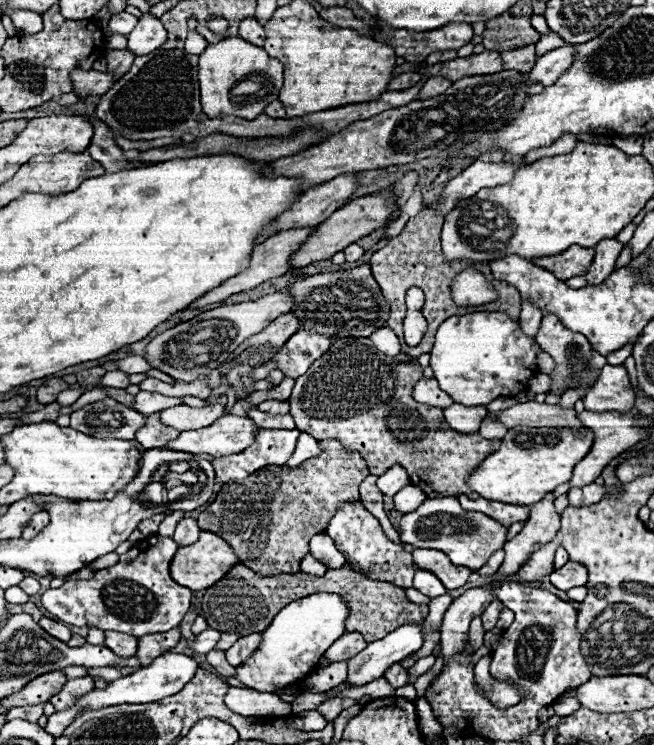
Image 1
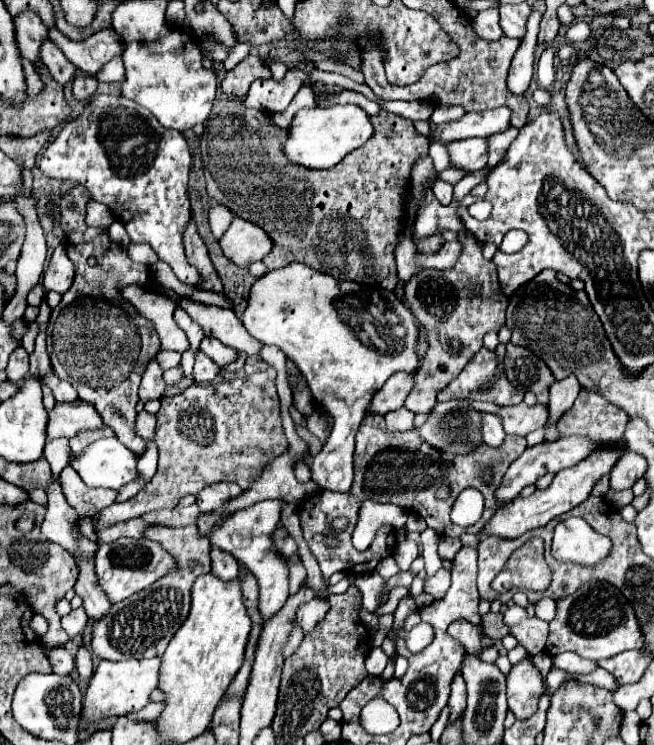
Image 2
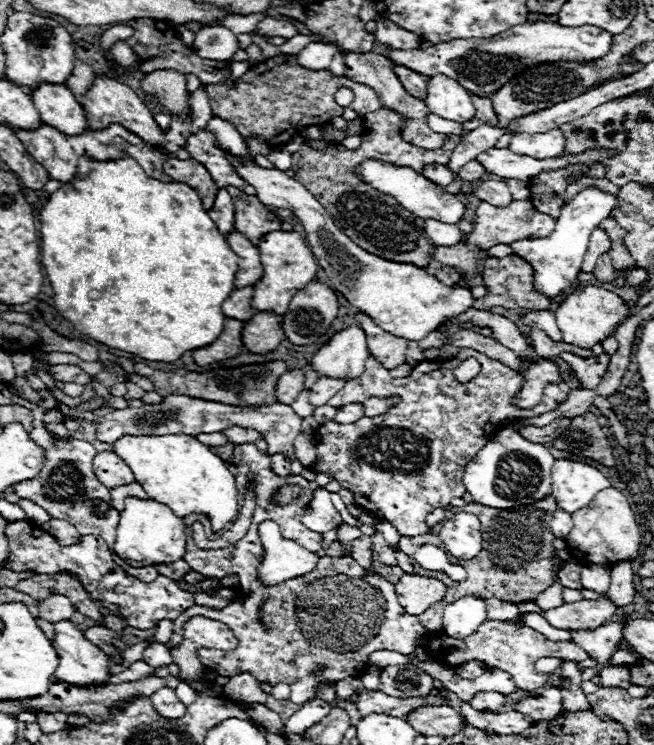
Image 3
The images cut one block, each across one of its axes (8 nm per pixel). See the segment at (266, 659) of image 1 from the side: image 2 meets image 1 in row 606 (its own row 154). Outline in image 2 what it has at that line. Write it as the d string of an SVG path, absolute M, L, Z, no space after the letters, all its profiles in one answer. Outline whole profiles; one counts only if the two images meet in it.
M352 104L334 106L334 108L304 108L300 110L292 126L288 130L288 140L282 146L282 152L290 160L290 164L312 168L312 170L326 170L336 166L346 154L360 148L372 134L370 116Z

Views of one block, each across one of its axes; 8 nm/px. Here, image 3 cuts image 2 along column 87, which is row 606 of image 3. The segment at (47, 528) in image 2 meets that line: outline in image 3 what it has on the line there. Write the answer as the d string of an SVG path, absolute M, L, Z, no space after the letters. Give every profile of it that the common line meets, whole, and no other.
M558 578L548 590L544 590L542 594L538 594L538 598L536 598L536 604L538 604L542 610L560 606L562 602L564 602L564 600L562 600L562 584L560 584Z

